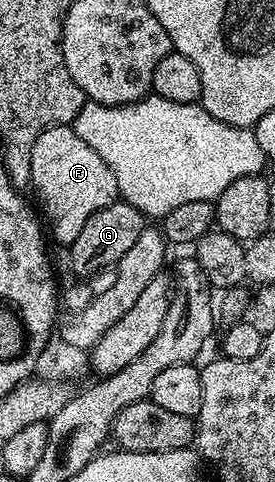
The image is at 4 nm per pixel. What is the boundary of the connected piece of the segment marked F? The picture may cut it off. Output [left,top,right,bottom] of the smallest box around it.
[30,125,119,247]

